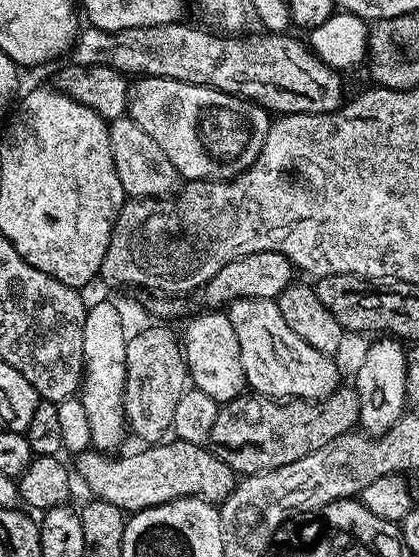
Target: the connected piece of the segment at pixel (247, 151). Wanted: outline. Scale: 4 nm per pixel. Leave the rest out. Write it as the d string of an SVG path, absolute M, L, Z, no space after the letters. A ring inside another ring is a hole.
M156 75L134 80L129 91L129 118L157 141L161 153L187 181L222 181L248 171L257 161L273 122L267 109L249 99Z

